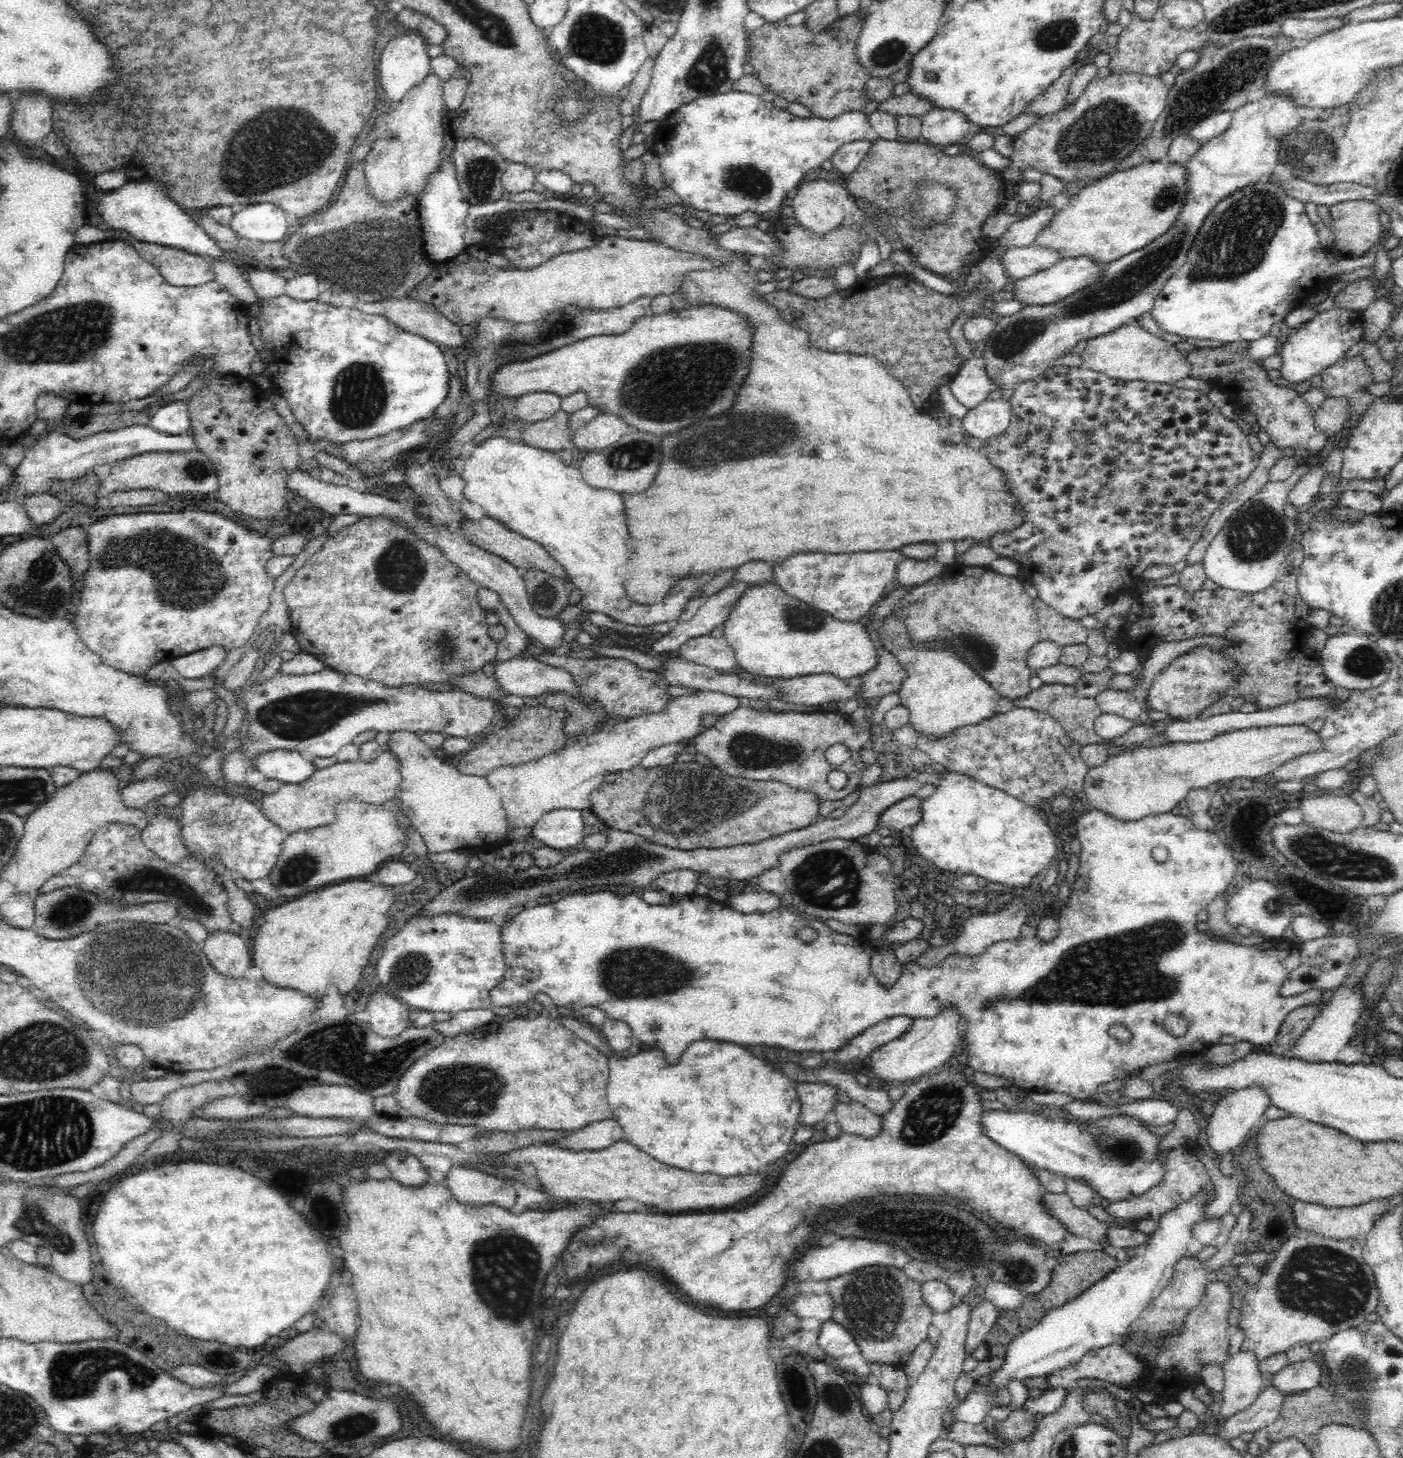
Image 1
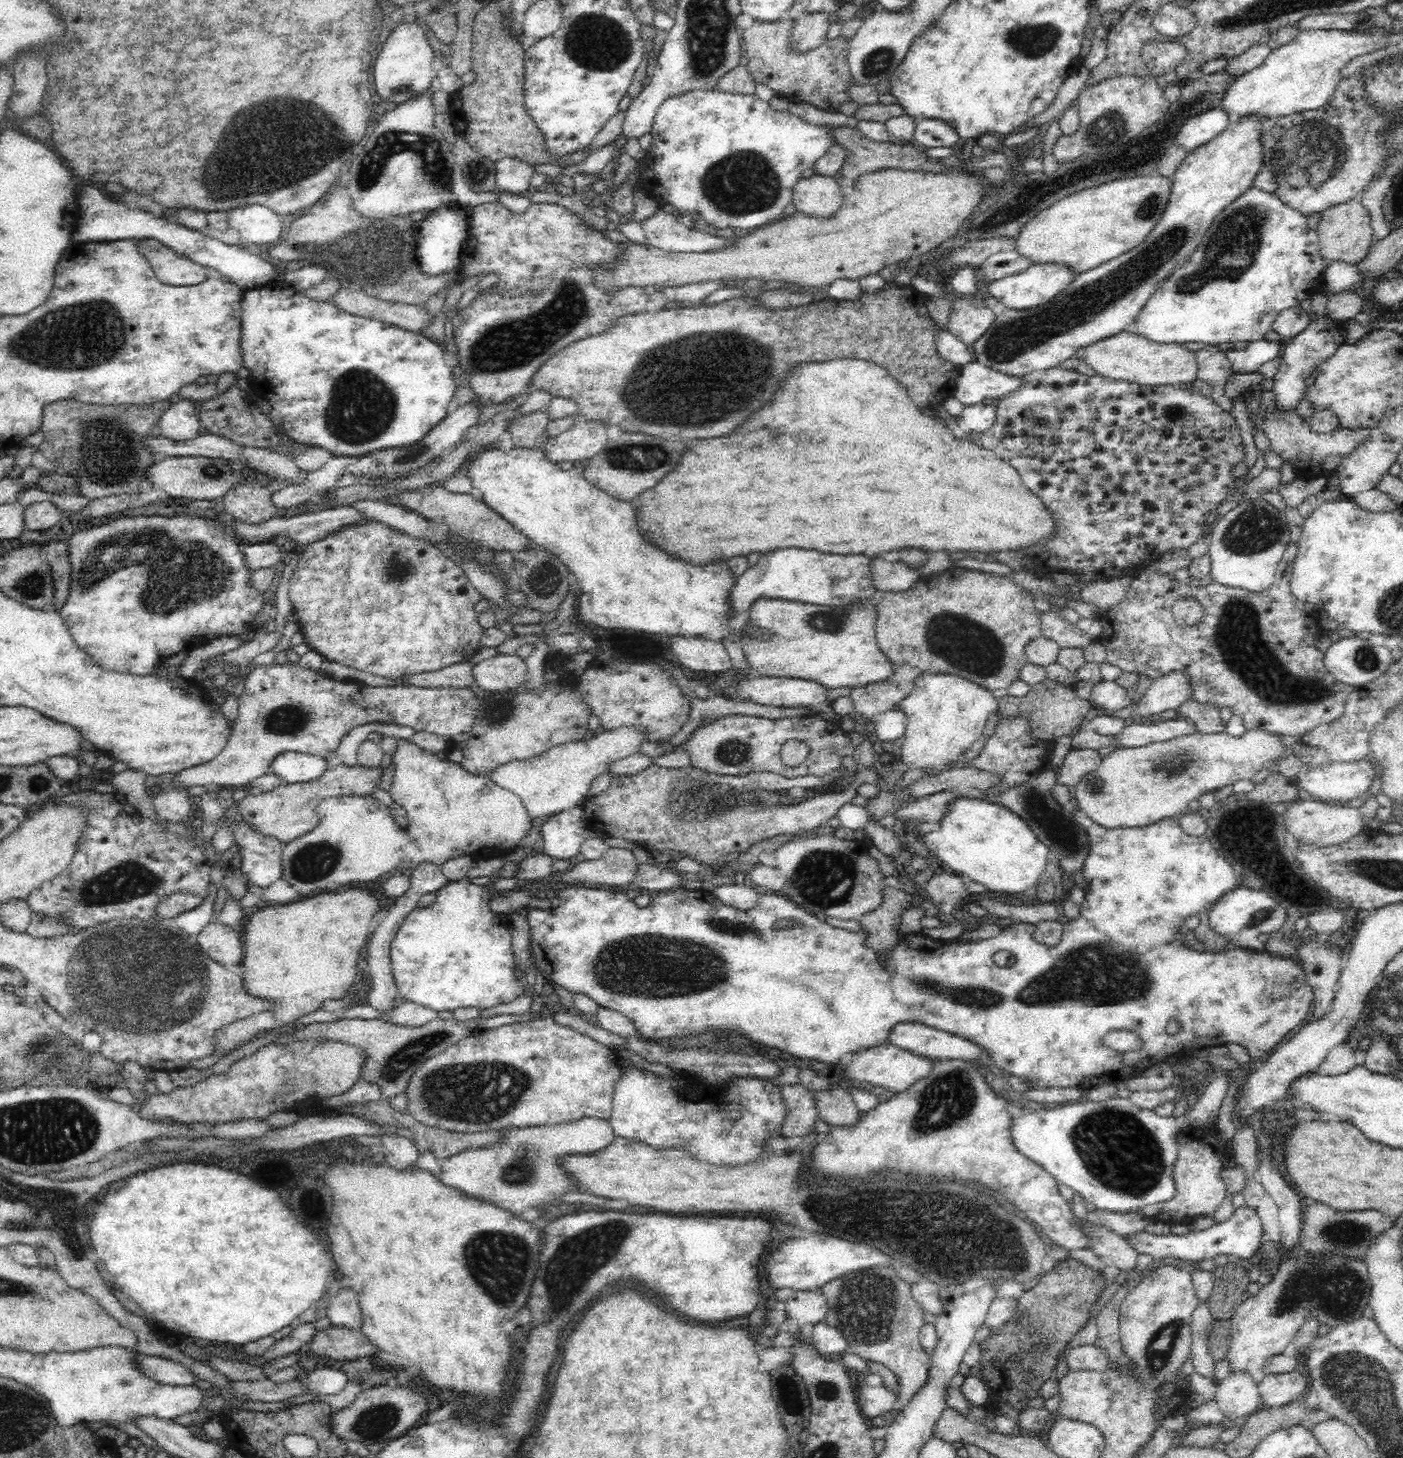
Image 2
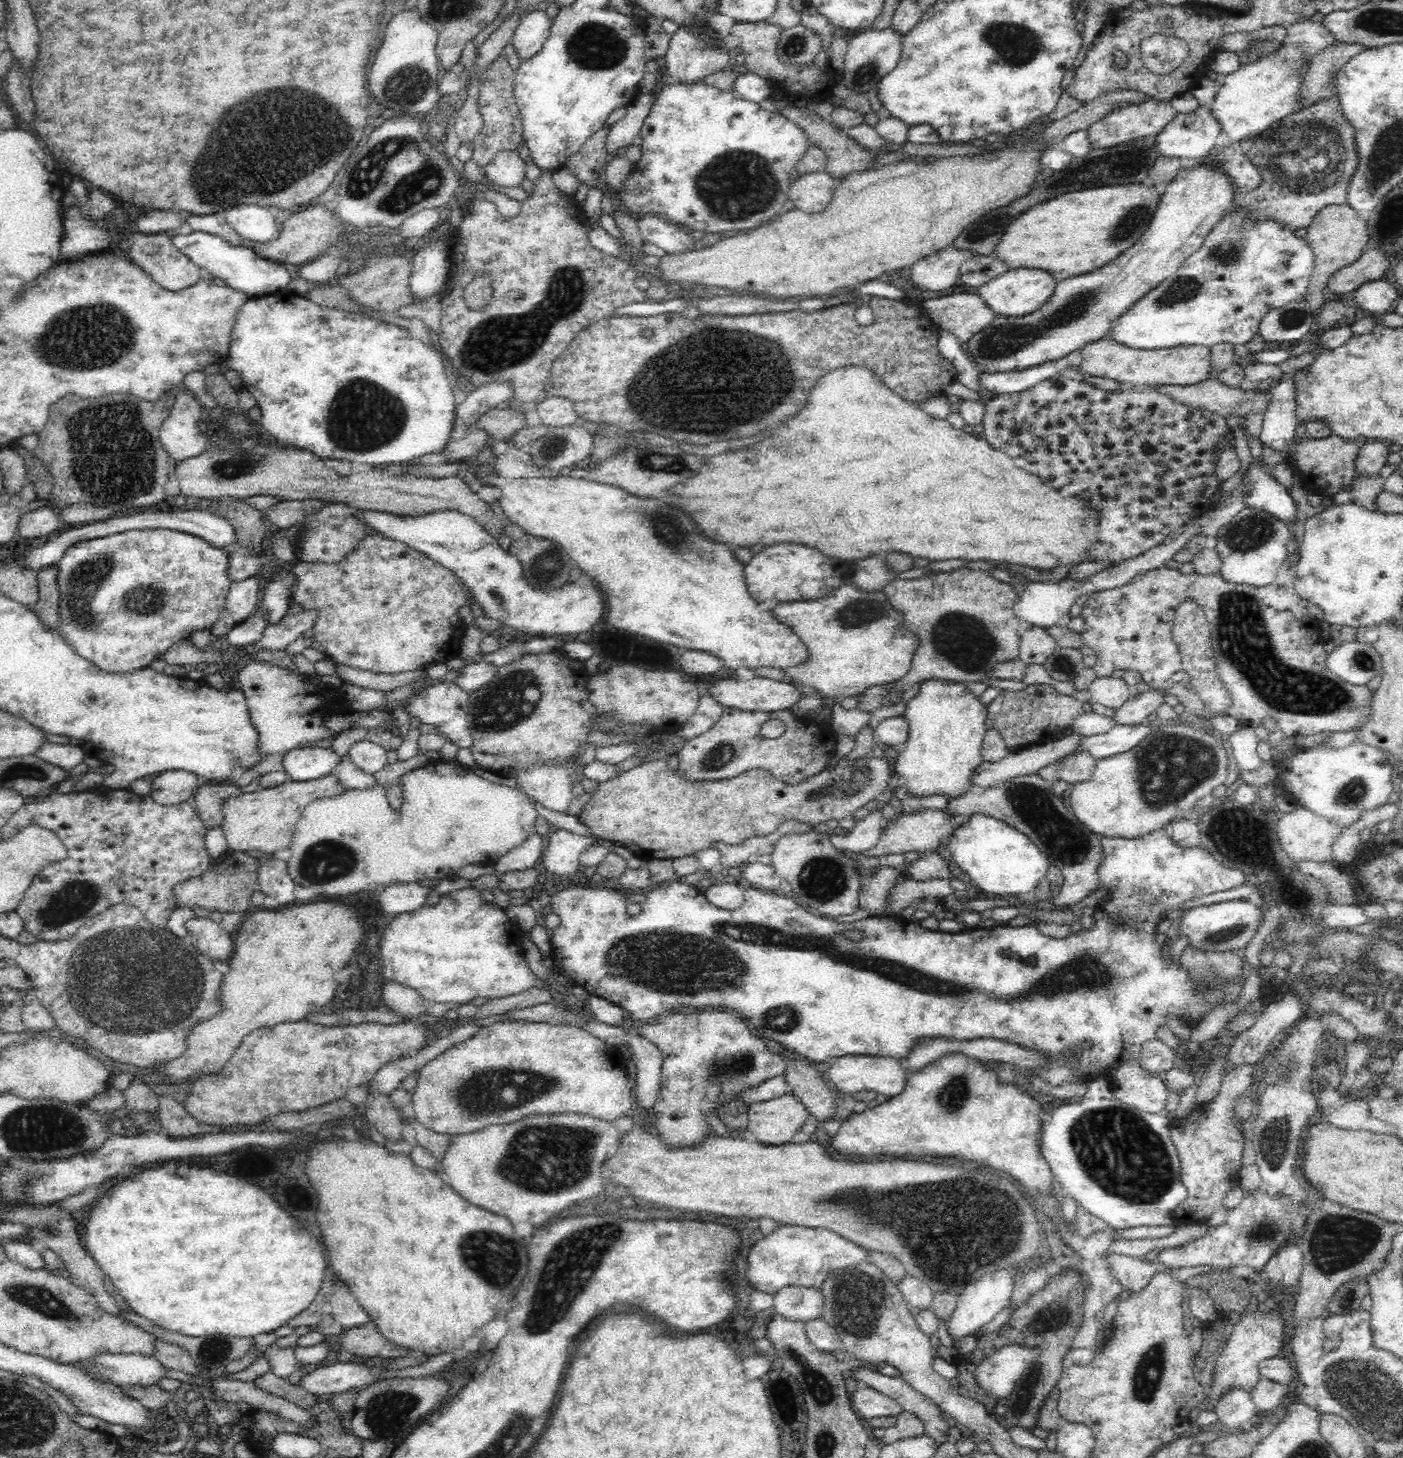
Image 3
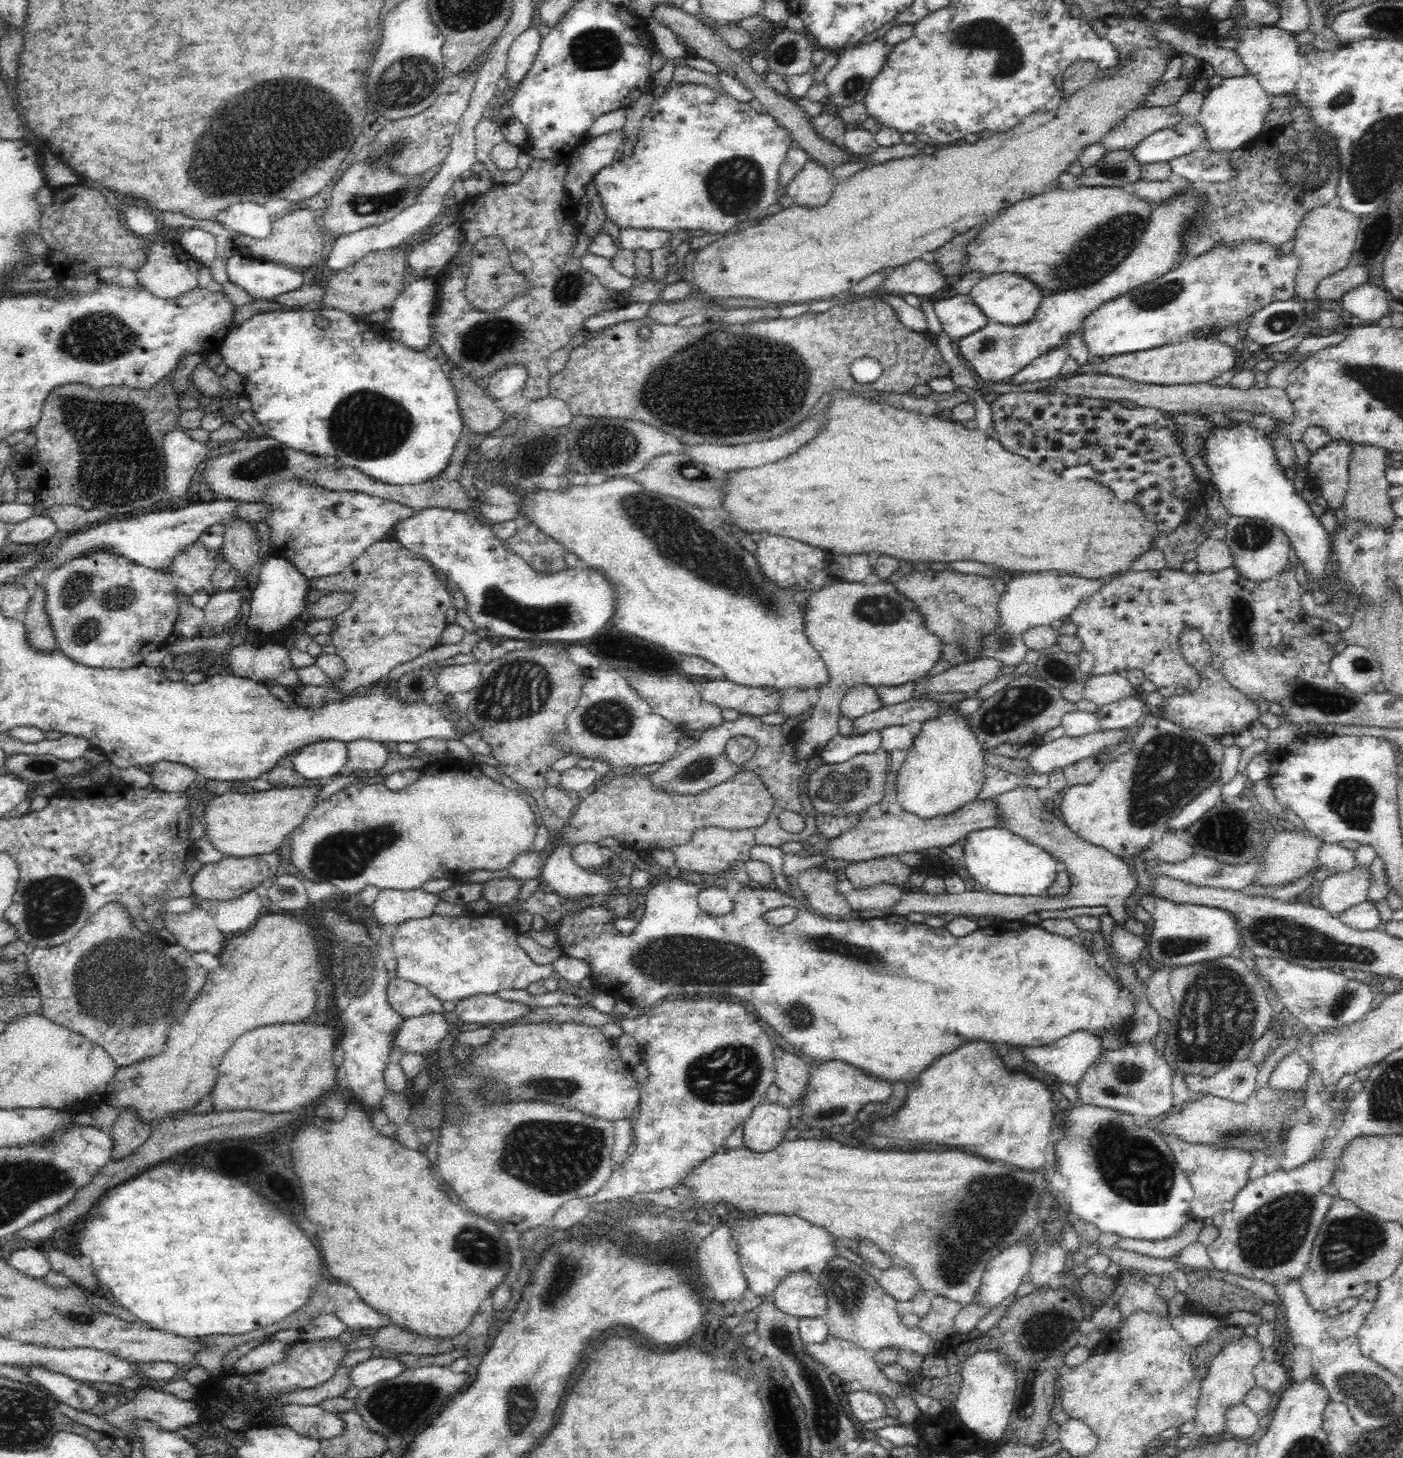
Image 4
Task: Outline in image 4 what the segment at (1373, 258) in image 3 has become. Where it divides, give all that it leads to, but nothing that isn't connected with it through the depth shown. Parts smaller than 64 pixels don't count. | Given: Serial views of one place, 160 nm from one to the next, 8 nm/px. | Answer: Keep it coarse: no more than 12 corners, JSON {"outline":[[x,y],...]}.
{"outline":[[1364,266],[1346,267],[1322,280],[1315,298],[1336,301],[1366,283]]}

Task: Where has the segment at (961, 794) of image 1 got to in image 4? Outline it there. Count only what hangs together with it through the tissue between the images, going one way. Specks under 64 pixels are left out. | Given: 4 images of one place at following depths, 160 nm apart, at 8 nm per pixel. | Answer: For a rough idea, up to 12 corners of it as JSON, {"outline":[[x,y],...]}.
{"outline":[[1005,827],[970,832],[988,893],[1048,898],[1057,860]]}

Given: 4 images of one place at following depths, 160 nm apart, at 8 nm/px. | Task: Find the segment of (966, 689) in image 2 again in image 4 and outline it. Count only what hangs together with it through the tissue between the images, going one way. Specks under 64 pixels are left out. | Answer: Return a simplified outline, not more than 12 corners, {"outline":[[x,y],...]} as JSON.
{"outline":[[956,707],[921,725],[897,774],[920,820],[976,800],[988,770]]}

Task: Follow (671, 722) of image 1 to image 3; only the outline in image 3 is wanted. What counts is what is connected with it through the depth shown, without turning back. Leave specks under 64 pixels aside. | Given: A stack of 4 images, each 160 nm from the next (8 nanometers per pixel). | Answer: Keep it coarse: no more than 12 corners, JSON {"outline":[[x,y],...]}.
{"outline":[[583,766],[528,768],[516,784],[534,802],[562,814]]}

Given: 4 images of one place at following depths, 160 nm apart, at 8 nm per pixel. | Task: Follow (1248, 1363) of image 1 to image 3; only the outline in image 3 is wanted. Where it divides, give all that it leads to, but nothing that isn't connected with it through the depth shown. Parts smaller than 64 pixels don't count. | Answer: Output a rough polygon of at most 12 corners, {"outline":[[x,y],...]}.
{"outline":[[1240,1389],[1222,1396],[1218,1422],[1247,1429],[1260,1417],[1251,1393]]}

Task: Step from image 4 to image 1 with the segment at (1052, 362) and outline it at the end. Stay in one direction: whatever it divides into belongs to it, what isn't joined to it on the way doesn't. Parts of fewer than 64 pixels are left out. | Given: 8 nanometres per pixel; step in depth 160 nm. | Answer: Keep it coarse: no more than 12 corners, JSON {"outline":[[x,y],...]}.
{"outline":[[986,340],[973,346],[949,383],[957,401],[976,408],[1005,392],[986,374]]}

